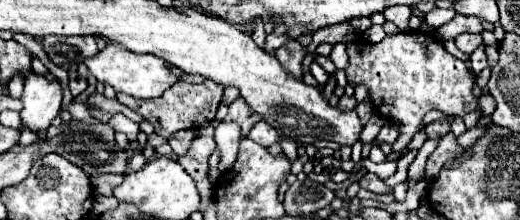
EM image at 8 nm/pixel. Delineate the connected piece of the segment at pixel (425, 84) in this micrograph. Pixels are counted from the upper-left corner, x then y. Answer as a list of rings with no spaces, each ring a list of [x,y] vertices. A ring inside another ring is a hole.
[[[399,32],[395,36],[385,36],[381,42],[373,44],[365,38],[347,42],[347,56],[349,56],[349,64],[345,68],[347,74],[347,82],[355,88],[359,84],[367,86],[367,98],[371,100],[371,104],[375,106],[375,110],[389,122],[393,122],[399,128],[399,138],[393,142],[393,152],[401,152],[413,138],[413,134],[417,130],[423,128],[423,118],[429,110],[439,110],[443,112],[447,118],[451,116],[465,116],[473,110],[480,109],[481,116],[490,116],[495,110],[496,102],[490,94],[482,94],[476,98],[473,96],[473,86],[475,86],[475,76],[473,72],[465,66],[465,62],[457,60],[455,56],[451,56],[443,44],[425,32]]]

